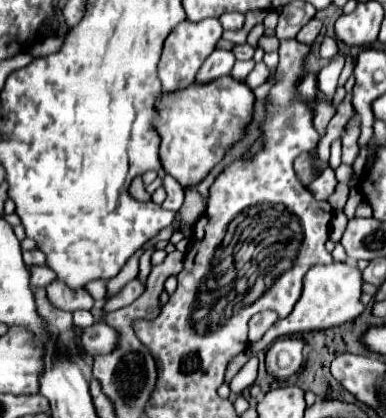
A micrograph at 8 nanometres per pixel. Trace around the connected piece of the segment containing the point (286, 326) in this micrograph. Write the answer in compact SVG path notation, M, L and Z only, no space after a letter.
M333 262L327 266L311 266L303 278L303 292L293 312L285 320L277 320L275 326L271 326L271 330L255 346L251 346L251 352L263 350L273 340L287 334L307 332L307 330L325 330L325 328L357 318L365 310L365 306L361 304L361 292L363 292L361 286L363 286L363 278L357 264Z

